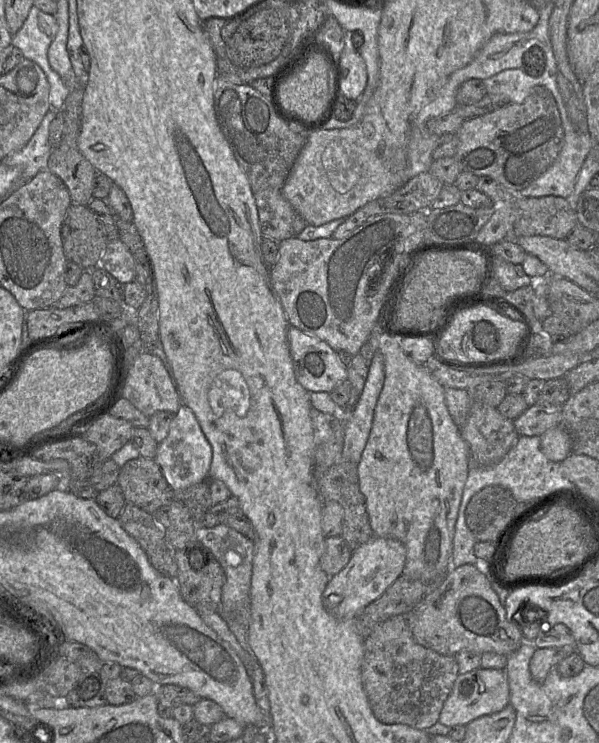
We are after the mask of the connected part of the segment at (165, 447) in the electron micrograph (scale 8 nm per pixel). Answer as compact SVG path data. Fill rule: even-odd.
M181 404L170 424L168 436L158 444L154 461L162 470L172 490L182 492L209 478L212 460L212 447L206 439L194 413Z

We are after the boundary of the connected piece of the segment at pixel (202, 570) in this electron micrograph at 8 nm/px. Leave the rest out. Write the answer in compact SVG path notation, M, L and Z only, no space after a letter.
M194 538L183 549L174 551L174 560L178 568L175 581L183 599L194 609L197 605L207 605L210 610L218 611L225 574L213 553Z

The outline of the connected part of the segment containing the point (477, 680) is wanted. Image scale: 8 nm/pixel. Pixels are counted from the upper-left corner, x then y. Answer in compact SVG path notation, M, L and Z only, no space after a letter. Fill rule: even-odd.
M477 668L459 674L444 702L438 722L448 727L467 725L481 716L497 713L510 704L510 690L505 670Z

